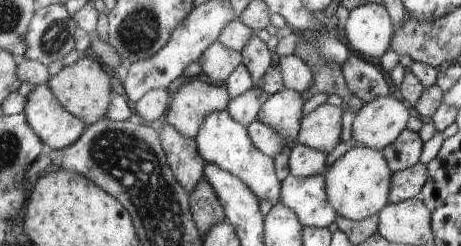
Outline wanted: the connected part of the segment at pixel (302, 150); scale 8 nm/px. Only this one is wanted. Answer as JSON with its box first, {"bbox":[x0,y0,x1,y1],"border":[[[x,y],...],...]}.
{"bbox":[290,143,327,177],"border":[[[295,143],[290,149],[290,173],[297,177],[323,175],[327,165],[327,153],[311,146]]]}

